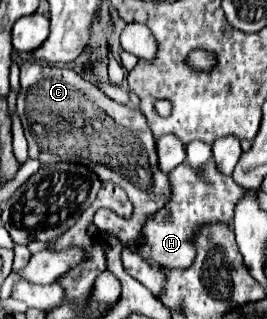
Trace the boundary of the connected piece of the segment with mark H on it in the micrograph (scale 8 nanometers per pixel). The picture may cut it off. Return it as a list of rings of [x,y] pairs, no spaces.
[[[208,160],[202,168],[202,176],[198,176],[198,170],[190,168],[188,162],[176,166],[170,174],[170,198],[168,202],[156,212],[156,216],[150,216],[146,224],[142,226],[142,240],[130,248],[138,252],[138,256],[150,264],[150,266],[162,266],[168,270],[186,270],[192,266],[192,260],[196,258],[196,246],[194,238],[196,232],[202,226],[208,224],[230,224],[234,220],[236,204],[242,196],[246,196],[244,188],[240,188],[230,176],[220,174],[220,170]]]

